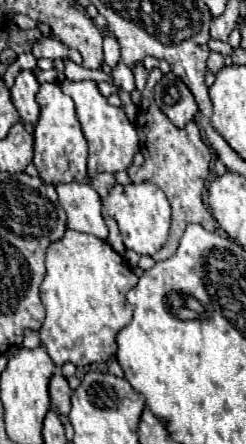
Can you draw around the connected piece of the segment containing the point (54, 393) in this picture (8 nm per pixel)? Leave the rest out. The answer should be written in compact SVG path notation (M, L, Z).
M60 368L54 372L52 380L50 380L50 402L52 402L52 408L58 412L58 414L68 414L70 412L70 396L72 396L72 390L66 382L66 378L62 376Z

